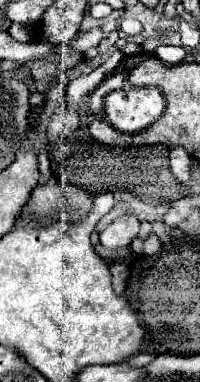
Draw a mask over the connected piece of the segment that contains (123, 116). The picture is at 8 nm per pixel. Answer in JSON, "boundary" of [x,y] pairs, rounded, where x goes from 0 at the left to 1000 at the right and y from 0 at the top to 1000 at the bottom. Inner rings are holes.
{"boundary":[[[665,228],[555,238],[515,275],[545,327],[615,348],[685,348],[815,296],[825,259],[785,228]]]}

